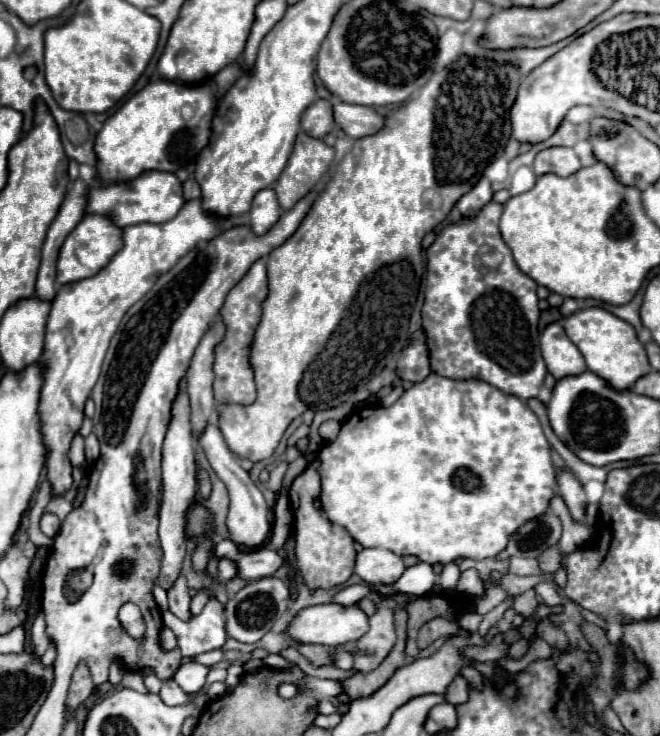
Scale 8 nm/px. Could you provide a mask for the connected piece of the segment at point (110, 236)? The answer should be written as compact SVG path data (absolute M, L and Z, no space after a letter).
M85 216L67 236L57 258L57 282L69 284L97 274L121 248L121 228L113 226L107 216Z

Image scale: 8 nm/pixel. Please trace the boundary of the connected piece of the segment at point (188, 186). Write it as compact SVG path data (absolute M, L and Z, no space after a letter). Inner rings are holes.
M189 178L189 180L183 184L183 196L185 196L185 200L187 200L187 202L189 202L189 200L195 200L195 198L199 198L199 196L201 196L199 184L197 184L193 178Z

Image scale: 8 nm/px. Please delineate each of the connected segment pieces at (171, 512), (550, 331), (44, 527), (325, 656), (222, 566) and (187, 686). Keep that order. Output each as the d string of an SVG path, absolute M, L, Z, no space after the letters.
M181 380L179 396L173 404L173 418L165 436L163 444L163 504L161 504L161 524L159 524L159 542L163 548L161 558L161 572L157 584L163 590L169 590L181 574L181 564L185 558L185 510L195 498L197 480L195 480L195 452L193 452L193 438L189 428L189 398L185 396L185 380Z
M549 324L541 334L541 352L547 370L559 380L577 372L585 372L585 360L577 346L567 338L561 324Z
M45 512L45 514L41 516L39 526L41 526L41 532L47 534L47 536L55 536L55 534L59 532L59 520L57 520L57 516L53 516L53 514L49 514L49 512Z
M301 644L299 652L309 658L315 666L323 666L329 664L329 648L327 646L317 646L317 644Z
M221 558L219 564L217 564L217 582L219 584L225 584L229 580L233 580L237 576L237 562L235 560L229 560L229 558Z
M195 660L187 662L187 664L181 664L177 674L175 674L175 682L189 694L195 694L199 692L203 686L205 686L205 678L209 674L209 668L205 664L199 664Z

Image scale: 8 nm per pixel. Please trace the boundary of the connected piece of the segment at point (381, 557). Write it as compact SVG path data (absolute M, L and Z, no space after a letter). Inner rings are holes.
M363 548L355 558L355 574L375 586L375 584L393 584L405 572L403 558L383 548Z

